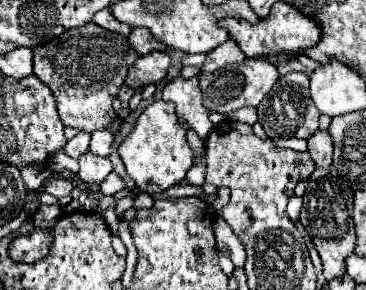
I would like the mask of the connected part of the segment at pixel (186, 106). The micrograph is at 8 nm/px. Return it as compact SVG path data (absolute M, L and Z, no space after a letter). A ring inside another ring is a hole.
M176 76L162 90L162 100L170 100L176 106L176 114L184 118L190 128L198 132L202 140L208 138L212 130L212 122L208 118L208 110L202 106L202 92L198 86L198 76L182 78Z

